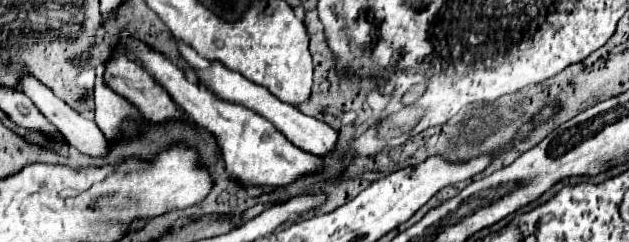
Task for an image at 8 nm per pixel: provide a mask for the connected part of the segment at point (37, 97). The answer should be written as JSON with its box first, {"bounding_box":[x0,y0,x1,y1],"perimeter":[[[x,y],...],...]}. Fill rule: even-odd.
{"bounding_box":[18,73,108,157],"perimeter":[[[24,73],[24,75],[18,79],[18,87],[22,89],[22,93],[24,93],[28,99],[32,99],[32,103],[40,109],[40,113],[66,137],[66,141],[68,141],[70,145],[74,145],[78,151],[88,153],[88,155],[92,155],[92,157],[98,157],[98,155],[104,155],[104,153],[106,153],[108,141],[106,141],[104,133],[98,129],[98,125],[96,125],[92,119],[88,119],[88,117],[84,117],[82,113],[78,113],[76,109],[72,109],[70,105],[66,105],[64,101],[60,101],[60,99],[52,93],[52,89],[48,89],[44,83],[40,83],[34,75]]]}

